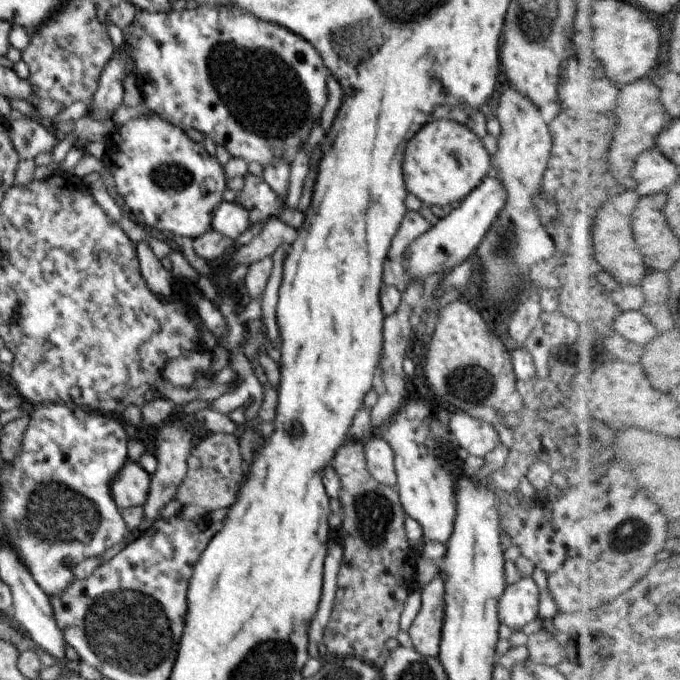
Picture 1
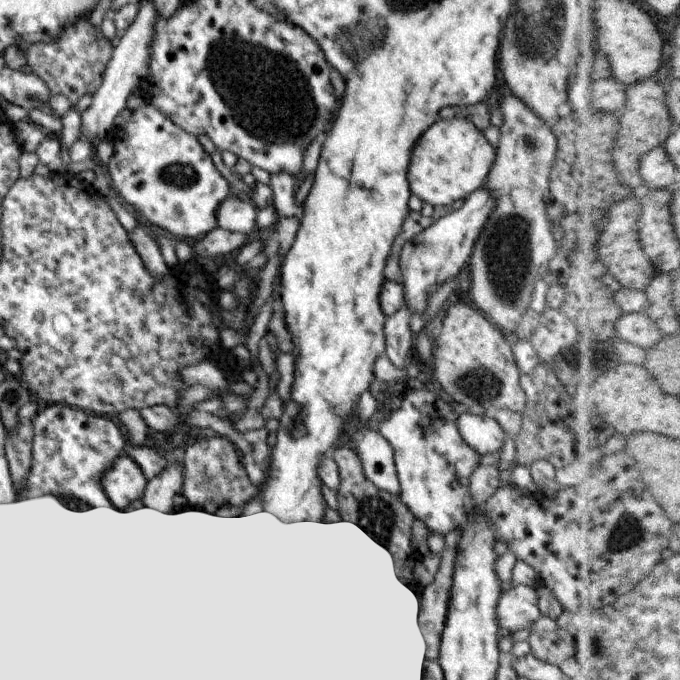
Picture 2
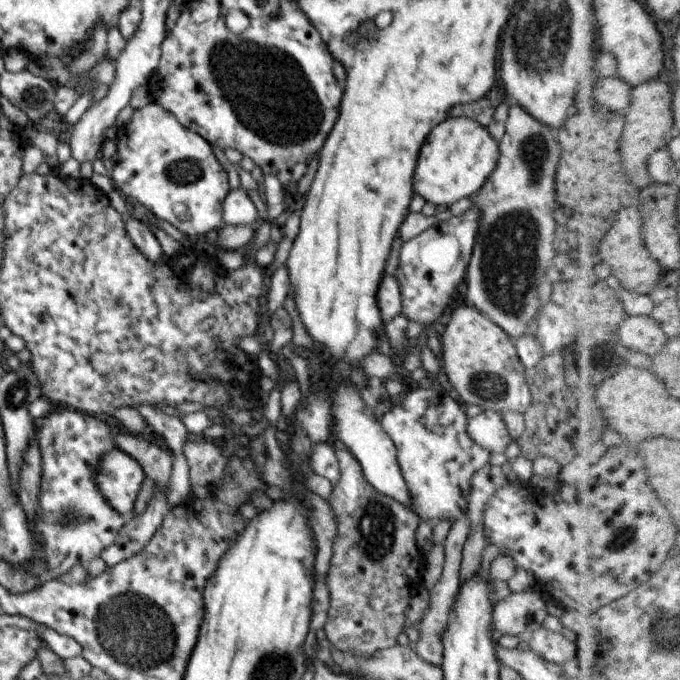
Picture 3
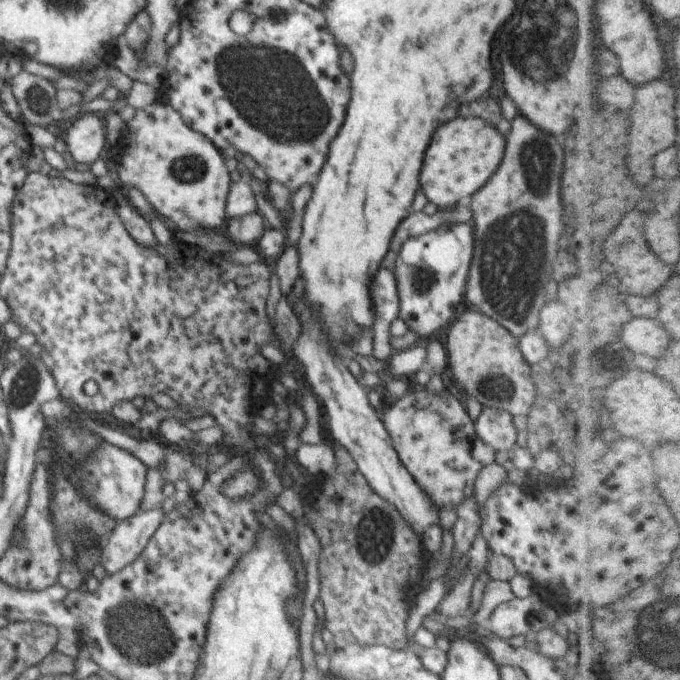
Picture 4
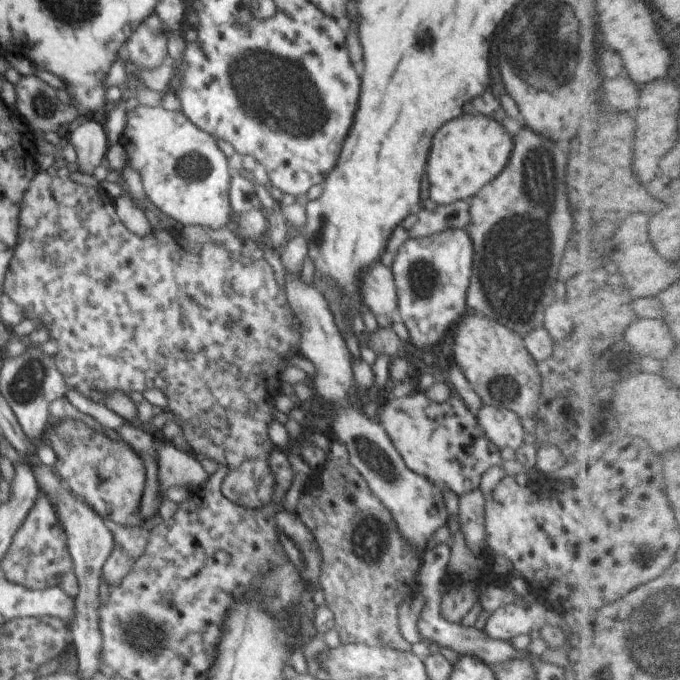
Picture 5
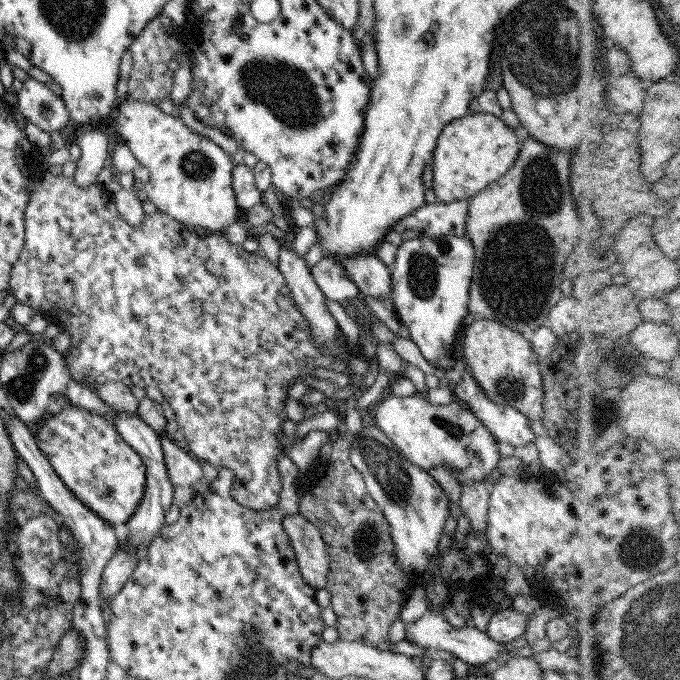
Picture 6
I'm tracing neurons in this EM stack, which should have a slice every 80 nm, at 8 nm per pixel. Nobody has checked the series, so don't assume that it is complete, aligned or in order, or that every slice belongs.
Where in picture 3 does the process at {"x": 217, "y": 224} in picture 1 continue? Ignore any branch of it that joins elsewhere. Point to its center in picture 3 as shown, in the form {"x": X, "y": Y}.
{"x": 238, "y": 210}

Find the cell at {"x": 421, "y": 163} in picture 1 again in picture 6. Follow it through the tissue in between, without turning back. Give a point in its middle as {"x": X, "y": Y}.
{"x": 477, "y": 150}

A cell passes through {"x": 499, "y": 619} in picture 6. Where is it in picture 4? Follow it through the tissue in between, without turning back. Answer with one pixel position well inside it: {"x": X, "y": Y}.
{"x": 519, "y": 616}

